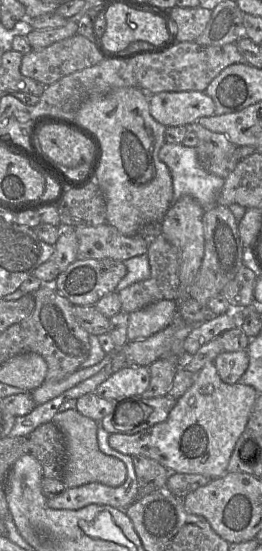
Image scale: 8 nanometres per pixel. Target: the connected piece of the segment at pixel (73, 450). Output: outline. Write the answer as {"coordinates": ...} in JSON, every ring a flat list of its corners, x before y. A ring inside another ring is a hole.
{"coordinates":[[76,409,58,412,52,422,59,427,65,441,65,465,62,481,66,488,99,482,111,487,122,485,127,477,125,464,116,457,101,452,98,446,97,421,82,415]]}

